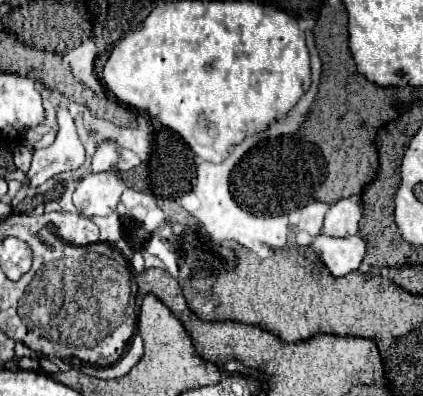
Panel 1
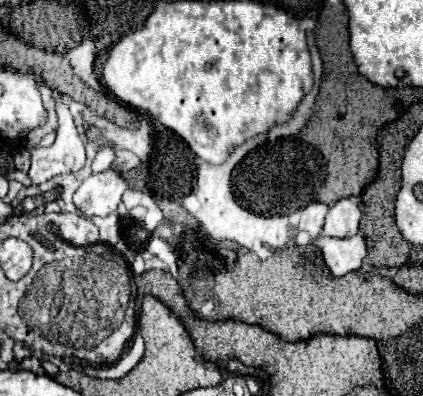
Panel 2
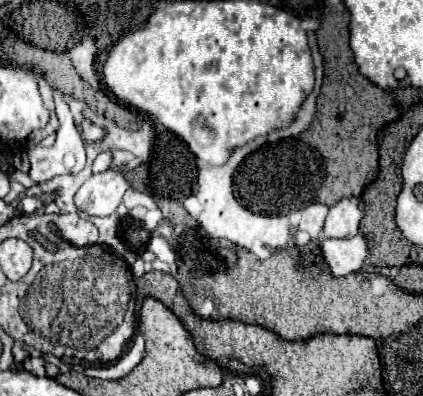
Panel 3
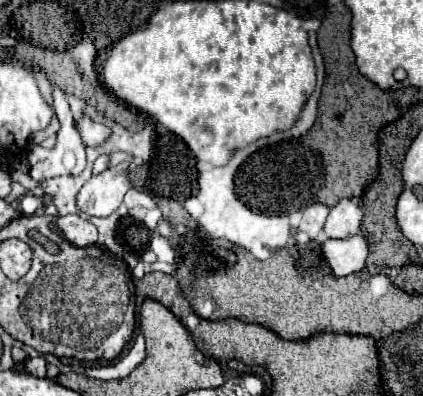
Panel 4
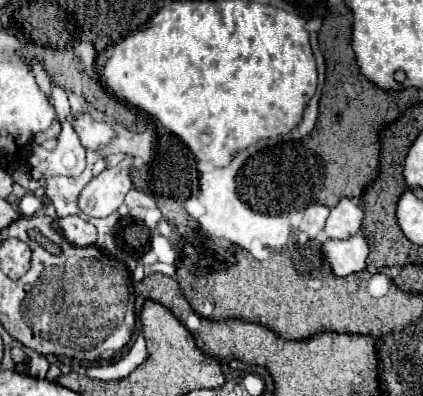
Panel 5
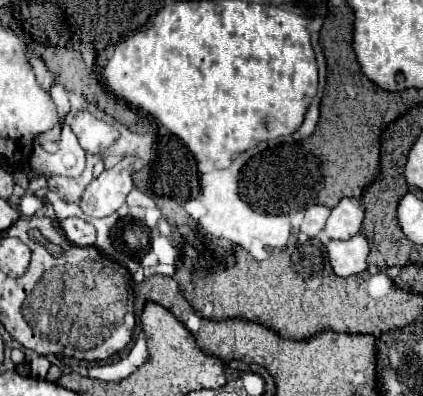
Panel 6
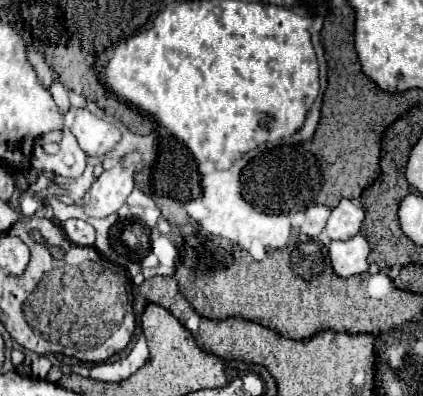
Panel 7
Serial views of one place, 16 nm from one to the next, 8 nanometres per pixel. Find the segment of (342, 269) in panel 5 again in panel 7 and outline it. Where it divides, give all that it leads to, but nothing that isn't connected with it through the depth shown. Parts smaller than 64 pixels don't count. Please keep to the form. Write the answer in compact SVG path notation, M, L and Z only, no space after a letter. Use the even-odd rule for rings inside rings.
M356 234L354 238L344 240L344 242L336 240L328 244L328 256L330 256L332 268L342 278L366 272L368 270L368 262L366 262L368 252L370 248L362 234Z

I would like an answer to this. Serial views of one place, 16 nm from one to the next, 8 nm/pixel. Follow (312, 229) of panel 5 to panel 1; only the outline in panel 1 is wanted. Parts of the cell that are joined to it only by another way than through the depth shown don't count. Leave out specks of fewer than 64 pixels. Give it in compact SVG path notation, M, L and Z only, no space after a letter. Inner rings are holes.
M310 202L308 206L304 206L300 222L298 222L298 230L308 232L310 236L320 234L326 210L328 210L328 204L324 204L324 202Z

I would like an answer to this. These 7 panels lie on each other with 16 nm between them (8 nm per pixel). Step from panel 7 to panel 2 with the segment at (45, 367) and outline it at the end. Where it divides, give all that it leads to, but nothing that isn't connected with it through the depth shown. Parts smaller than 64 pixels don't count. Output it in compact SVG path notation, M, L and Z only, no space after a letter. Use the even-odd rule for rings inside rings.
M26 357L24 360L20 360L20 366L24 370L34 372L40 376L45 375L45 370L42 370L42 359L37 357Z

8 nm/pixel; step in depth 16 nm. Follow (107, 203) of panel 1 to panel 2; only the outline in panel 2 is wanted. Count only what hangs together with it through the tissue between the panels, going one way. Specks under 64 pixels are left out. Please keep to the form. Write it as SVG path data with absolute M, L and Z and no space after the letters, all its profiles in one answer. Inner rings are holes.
M118 170L90 174L74 192L74 204L84 216L108 216L120 204L126 188Z

